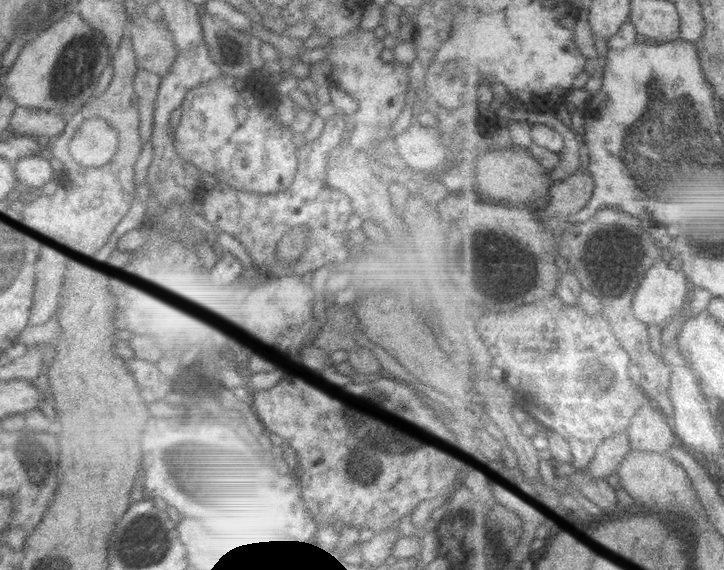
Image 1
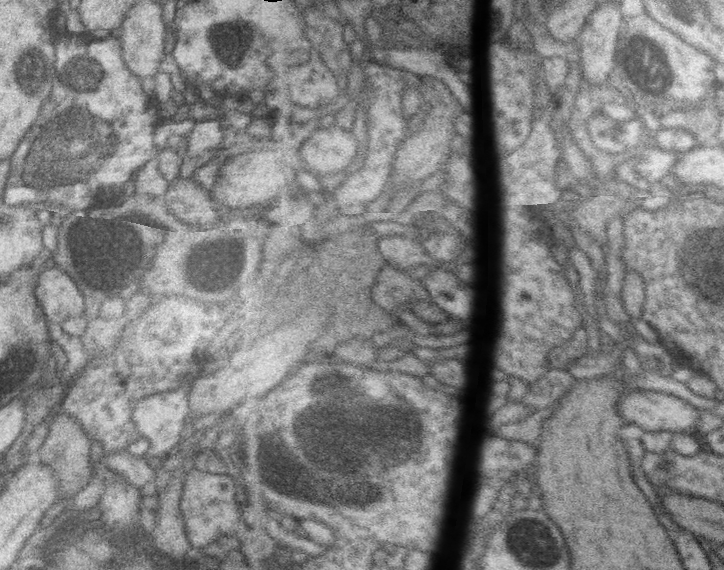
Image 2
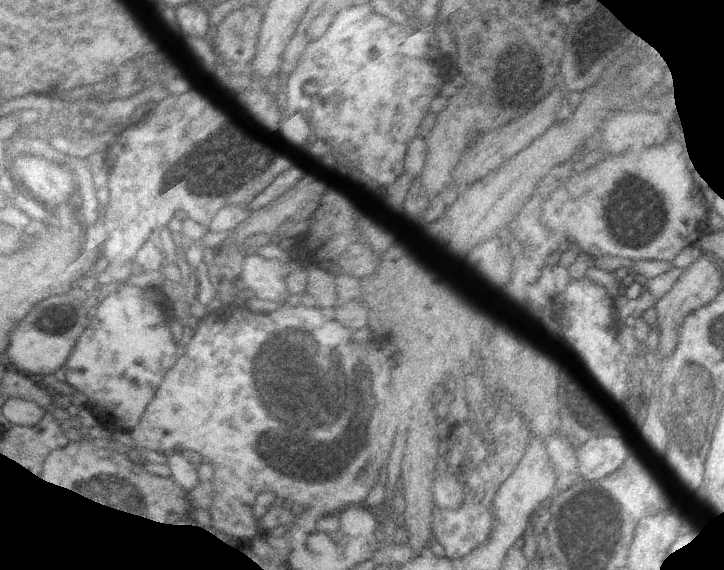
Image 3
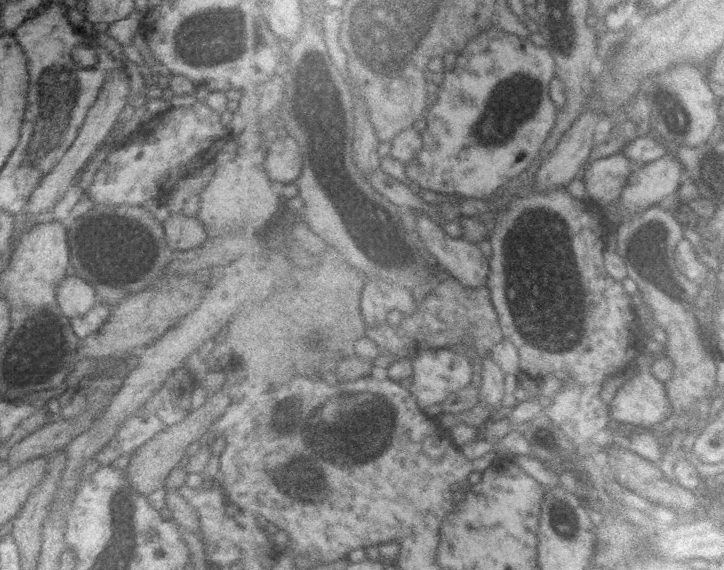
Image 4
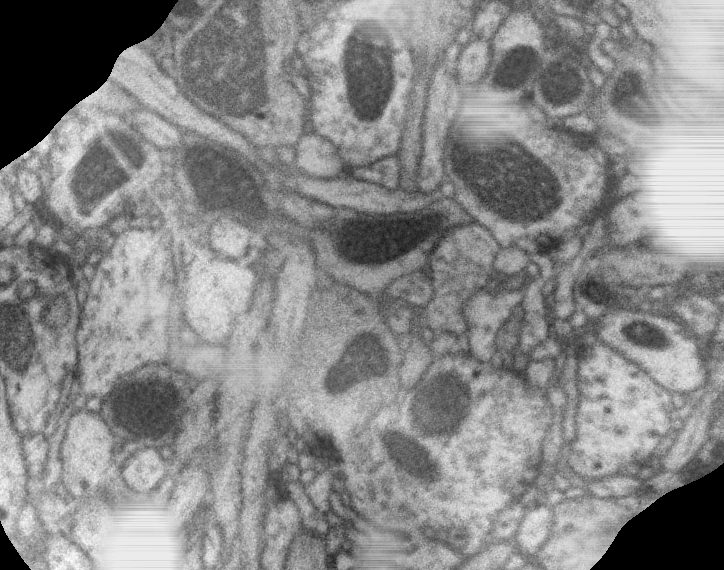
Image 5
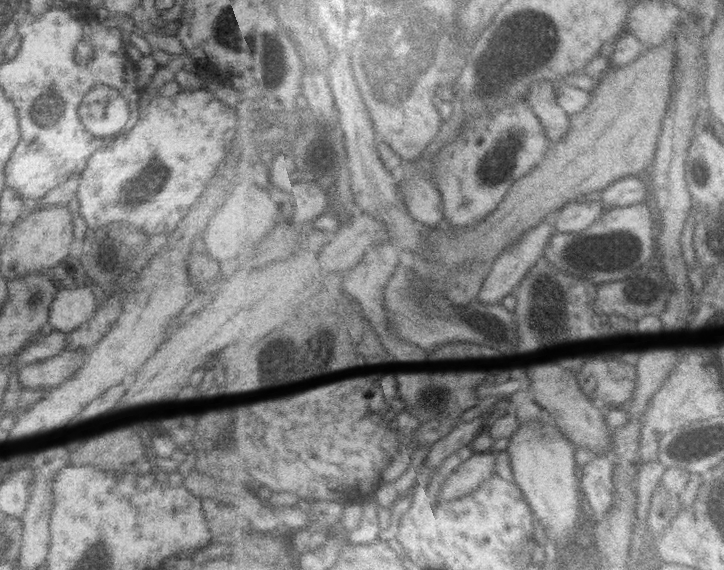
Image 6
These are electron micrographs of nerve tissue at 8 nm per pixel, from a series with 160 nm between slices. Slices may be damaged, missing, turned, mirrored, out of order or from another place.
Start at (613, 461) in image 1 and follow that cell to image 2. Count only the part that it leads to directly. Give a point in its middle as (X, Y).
(137, 471)

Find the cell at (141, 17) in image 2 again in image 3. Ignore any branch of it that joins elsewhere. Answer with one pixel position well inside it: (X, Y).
(702, 281)

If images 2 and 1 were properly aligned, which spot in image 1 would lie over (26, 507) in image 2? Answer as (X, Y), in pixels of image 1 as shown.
(680, 520)

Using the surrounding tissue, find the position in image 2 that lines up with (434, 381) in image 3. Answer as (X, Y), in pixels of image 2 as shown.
(243, 356)

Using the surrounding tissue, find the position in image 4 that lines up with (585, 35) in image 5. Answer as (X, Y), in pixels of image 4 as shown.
(692, 226)

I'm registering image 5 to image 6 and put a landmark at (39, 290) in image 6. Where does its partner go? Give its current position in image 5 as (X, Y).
(108, 479)

